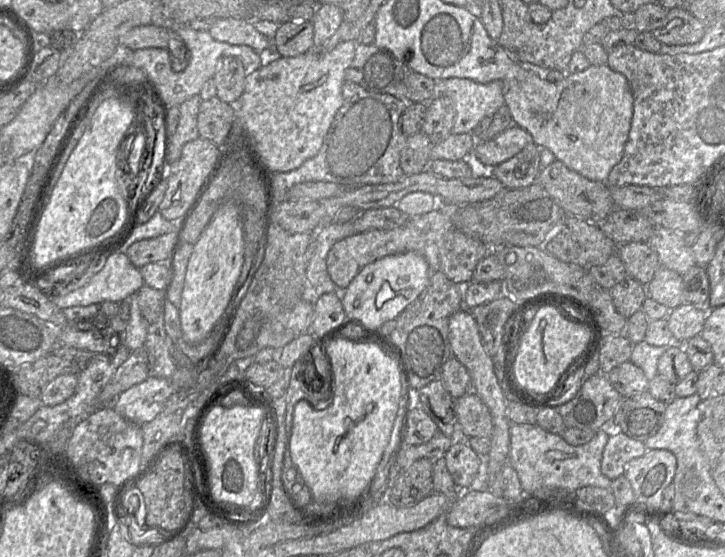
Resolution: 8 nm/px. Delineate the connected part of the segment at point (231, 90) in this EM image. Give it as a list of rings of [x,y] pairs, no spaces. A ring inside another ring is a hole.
[[[235,57],[220,59],[212,80],[217,89],[217,97],[235,105],[244,91],[247,71],[241,60]]]

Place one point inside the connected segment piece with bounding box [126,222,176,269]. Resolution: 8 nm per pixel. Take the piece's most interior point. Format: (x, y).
(153, 250)

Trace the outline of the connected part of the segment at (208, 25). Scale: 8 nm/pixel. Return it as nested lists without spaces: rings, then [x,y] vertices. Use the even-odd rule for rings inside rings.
[[[228,17],[201,19],[186,26],[204,29],[210,33],[213,39],[219,42],[249,46],[258,54],[271,45],[270,39],[248,19]]]

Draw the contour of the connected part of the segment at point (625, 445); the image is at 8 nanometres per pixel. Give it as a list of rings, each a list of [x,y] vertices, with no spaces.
[[[624,433],[611,435],[602,454],[601,471],[610,480],[615,480],[624,475],[629,462],[646,451],[643,442],[631,439]]]

